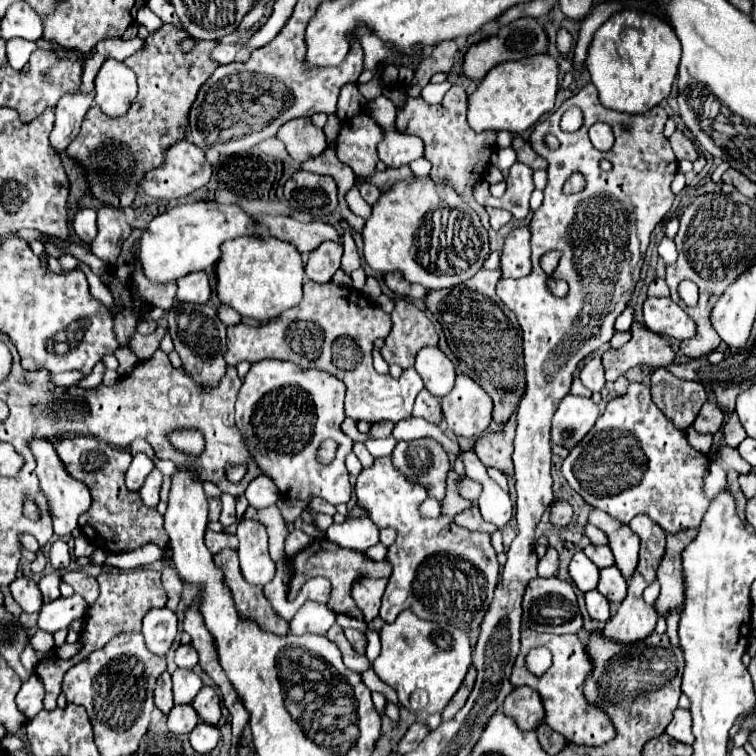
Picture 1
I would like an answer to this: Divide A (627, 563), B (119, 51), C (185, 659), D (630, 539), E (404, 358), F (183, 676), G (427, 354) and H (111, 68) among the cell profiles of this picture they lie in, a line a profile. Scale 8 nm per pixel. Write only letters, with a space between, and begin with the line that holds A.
A D
B
C
E
F
G
H

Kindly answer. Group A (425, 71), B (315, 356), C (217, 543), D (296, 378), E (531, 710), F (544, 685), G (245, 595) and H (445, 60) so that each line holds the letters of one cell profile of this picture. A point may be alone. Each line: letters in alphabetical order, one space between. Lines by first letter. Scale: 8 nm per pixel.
A H
B
C
D
E
F
G

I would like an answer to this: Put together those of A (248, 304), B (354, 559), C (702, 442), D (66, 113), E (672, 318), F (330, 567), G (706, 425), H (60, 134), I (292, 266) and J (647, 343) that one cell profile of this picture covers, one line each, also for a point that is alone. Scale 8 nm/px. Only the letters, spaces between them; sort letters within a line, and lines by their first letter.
A I
B F
C
D H
E
G
J

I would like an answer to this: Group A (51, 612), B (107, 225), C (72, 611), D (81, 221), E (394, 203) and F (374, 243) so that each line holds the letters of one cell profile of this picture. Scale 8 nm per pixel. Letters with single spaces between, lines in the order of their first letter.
A C
B
D
E F

